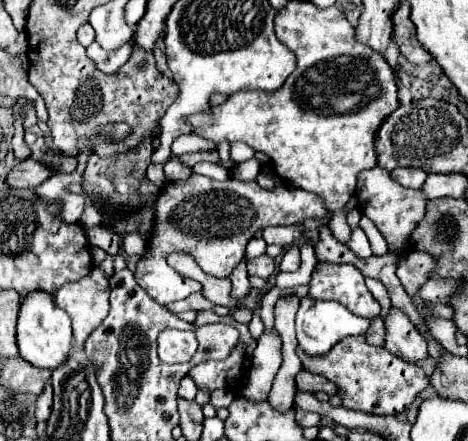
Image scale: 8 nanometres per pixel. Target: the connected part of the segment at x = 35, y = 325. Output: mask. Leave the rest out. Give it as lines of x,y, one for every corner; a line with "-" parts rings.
36,291
24,297
16,327
16,341
20,349
20,357
28,361
30,365
36,365
38,369
58,369
68,359
68,353
72,349
72,327
68,315
56,307
52,297
48,293

